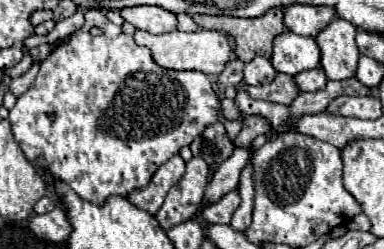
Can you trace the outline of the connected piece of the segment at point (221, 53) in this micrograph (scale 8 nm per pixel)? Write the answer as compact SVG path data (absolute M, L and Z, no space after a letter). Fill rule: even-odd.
M136 30L134 40L138 46L146 46L152 50L154 62L160 64L162 68L168 70L198 70L210 76L218 76L224 66L230 62L230 44L226 40L226 36L222 32L216 30L198 30L198 32L168 32L162 36L144 32L144 30Z

